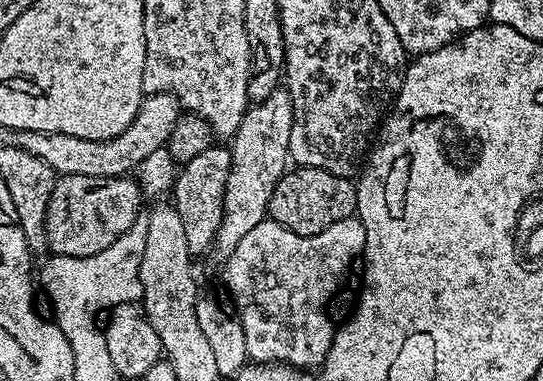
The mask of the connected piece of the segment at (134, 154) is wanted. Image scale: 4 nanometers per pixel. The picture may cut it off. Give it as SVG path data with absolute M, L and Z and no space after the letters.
M155 93L144 96L143 105L133 119L133 123L121 135L110 141L86 141L76 137L66 137L60 133L54 134L55 158L50 158L49 164L56 174L84 173L98 177L113 177L127 175L147 160L152 151L164 148L173 127L179 122L181 106L179 100L171 93Z

